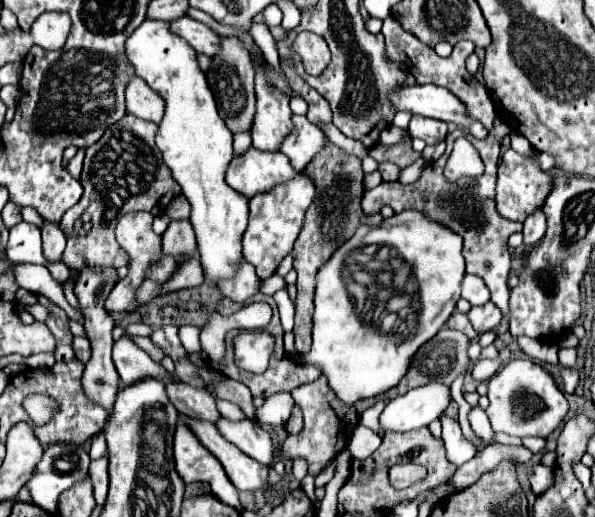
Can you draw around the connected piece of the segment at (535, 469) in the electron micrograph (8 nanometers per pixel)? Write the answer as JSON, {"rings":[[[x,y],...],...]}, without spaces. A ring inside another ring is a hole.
{"rings":[[[512,459],[512,465],[526,469],[526,475],[528,475],[528,479],[532,483],[532,491],[536,495],[548,491],[554,485],[554,469],[552,467],[546,467],[542,463],[528,465],[528,463],[520,463],[520,461],[514,461],[514,459]]]}

